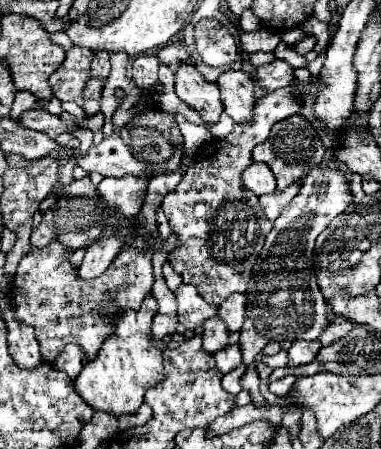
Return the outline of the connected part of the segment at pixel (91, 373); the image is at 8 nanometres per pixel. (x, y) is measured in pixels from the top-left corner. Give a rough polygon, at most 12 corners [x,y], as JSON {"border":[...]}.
{"border":[[158,304],[122,312],[74,388],[114,416],[142,406],[164,378],[150,344]]}

